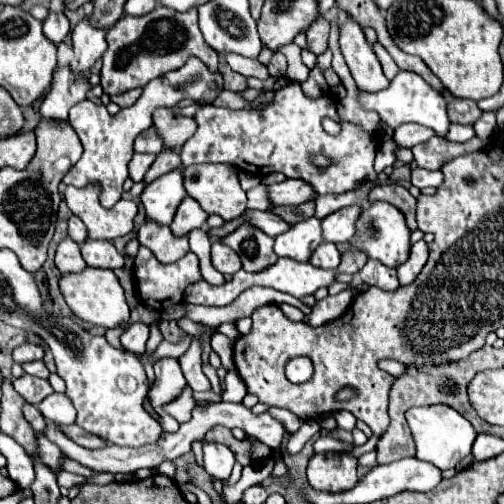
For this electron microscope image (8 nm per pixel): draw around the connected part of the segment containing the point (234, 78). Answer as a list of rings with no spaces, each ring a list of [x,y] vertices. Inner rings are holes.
[[[221,57],[221,63],[219,63],[219,71],[223,73],[225,89],[229,89],[229,91],[243,91],[243,89],[247,87],[245,77],[243,77],[243,75],[239,75],[239,73],[235,73],[223,57]]]

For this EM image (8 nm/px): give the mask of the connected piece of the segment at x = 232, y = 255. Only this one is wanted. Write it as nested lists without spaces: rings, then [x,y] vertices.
[[[215,241],[215,243],[213,243],[211,255],[213,255],[213,265],[215,265],[215,269],[221,271],[223,275],[233,275],[233,273],[237,273],[237,271],[241,269],[241,259],[239,259],[239,255],[237,255],[231,247],[223,245],[221,241]]]

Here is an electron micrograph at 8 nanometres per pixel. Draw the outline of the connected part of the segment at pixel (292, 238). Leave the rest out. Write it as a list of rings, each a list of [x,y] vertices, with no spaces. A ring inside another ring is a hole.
[[[309,217],[291,225],[287,233],[275,237],[275,253],[295,261],[309,261],[311,253],[321,241],[321,221],[317,217]]]

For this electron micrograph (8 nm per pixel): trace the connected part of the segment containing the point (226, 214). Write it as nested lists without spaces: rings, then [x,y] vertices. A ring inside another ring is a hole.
[[[207,163],[185,167],[185,189],[209,215],[215,213],[223,221],[233,221],[247,209],[245,191],[229,165]]]

